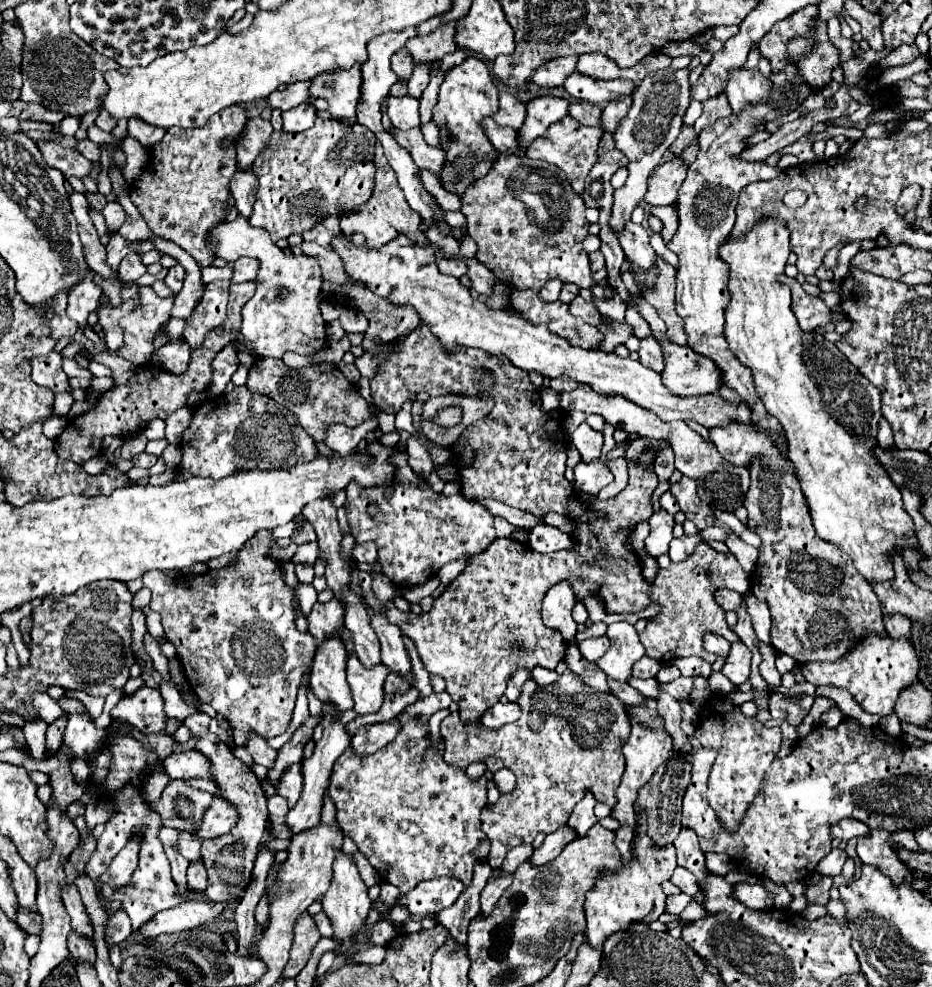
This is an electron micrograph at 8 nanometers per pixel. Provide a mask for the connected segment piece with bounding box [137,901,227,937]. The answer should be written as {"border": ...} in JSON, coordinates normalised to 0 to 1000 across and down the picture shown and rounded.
{"border":[[[198,913],[190,919],[183,919],[181,923],[168,925],[160,935],[156,935],[147,947],[149,949],[168,949],[173,945],[190,945],[198,941],[214,939],[218,935],[224,935],[233,931],[244,921],[244,915],[211,915],[211,913]]]}

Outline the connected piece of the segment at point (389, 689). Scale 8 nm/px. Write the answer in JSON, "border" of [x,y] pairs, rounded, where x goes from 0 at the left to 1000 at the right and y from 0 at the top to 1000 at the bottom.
{"border":[[[417,682],[415,688],[413,688],[413,694],[411,694],[411,700],[413,702],[435,702],[441,694],[435,692],[426,682]]]}

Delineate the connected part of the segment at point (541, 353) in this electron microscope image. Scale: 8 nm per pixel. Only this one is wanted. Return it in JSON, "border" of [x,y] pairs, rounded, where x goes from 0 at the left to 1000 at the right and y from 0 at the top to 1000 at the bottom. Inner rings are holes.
{"border":[[[426,238],[426,242],[420,242],[413,250],[402,252],[396,248],[381,248],[374,240],[364,240],[357,242],[355,250],[366,260],[368,273],[377,283],[394,289],[402,299],[417,303],[426,311],[443,311],[452,327],[458,329],[465,339],[469,339],[477,356],[486,356],[488,352],[512,352],[527,360],[542,360],[559,376],[574,376],[589,384],[611,382],[619,388],[630,388],[643,400],[666,400],[677,408],[705,418],[714,429],[729,425],[746,427],[754,433],[767,433],[793,427],[810,433],[806,429],[806,414],[802,408],[780,410],[771,400],[724,402],[711,392],[709,380],[690,372],[686,366],[675,362],[668,364],[660,358],[613,352],[604,341],[591,337],[587,329],[572,329],[568,323],[550,315],[525,313],[518,305],[510,303],[490,281],[471,277],[467,252],[460,246],[447,248],[437,238]]]}

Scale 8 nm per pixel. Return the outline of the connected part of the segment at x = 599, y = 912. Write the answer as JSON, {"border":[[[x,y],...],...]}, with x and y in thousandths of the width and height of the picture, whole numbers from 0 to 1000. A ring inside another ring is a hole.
{"border":[[[692,824],[683,830],[681,840],[681,854],[677,862],[677,874],[666,876],[660,882],[645,882],[645,891],[636,897],[636,903],[628,907],[628,929],[630,929],[630,953],[638,959],[645,957],[653,947],[673,941],[677,935],[694,933],[698,923],[703,921],[703,931],[714,923],[716,907],[709,901],[711,893],[718,893],[722,887],[724,874],[724,858],[714,856],[705,858],[703,852],[694,846],[694,832]]]}

